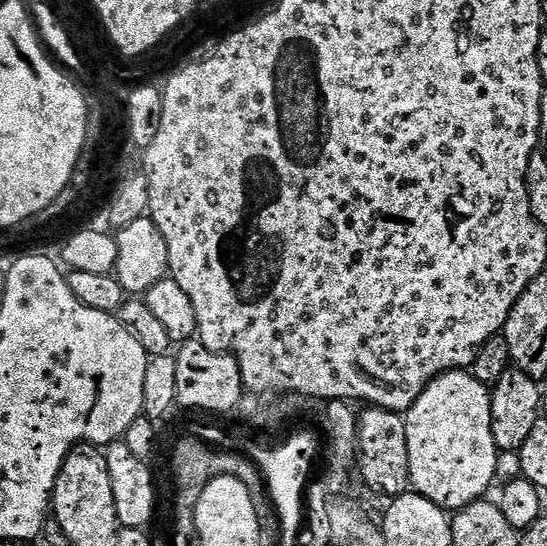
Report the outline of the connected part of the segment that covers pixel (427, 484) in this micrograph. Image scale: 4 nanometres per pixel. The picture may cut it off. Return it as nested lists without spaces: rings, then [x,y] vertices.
[[[448,370],[445,374],[440,374],[434,378],[424,392],[415,400],[415,404],[404,415],[407,424],[407,456],[411,460],[411,480],[412,489],[416,493],[422,494],[427,500],[431,500],[435,505],[441,507],[446,512],[456,512],[465,506],[470,506],[473,502],[480,502],[486,497],[489,485],[494,485],[496,476],[496,458],[499,453],[495,444],[495,436],[491,436],[491,390],[484,386],[479,380],[473,378],[472,373],[465,370]]]

